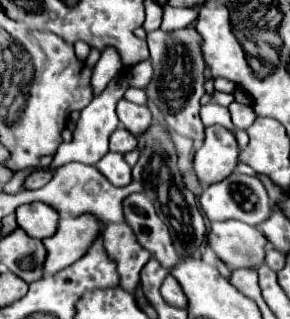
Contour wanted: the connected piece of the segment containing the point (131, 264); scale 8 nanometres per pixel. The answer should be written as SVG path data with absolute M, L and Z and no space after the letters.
M127 224L107 226L103 232L103 248L107 250L107 256L117 264L119 286L133 294L139 284L139 272L151 254L139 246L133 230Z

